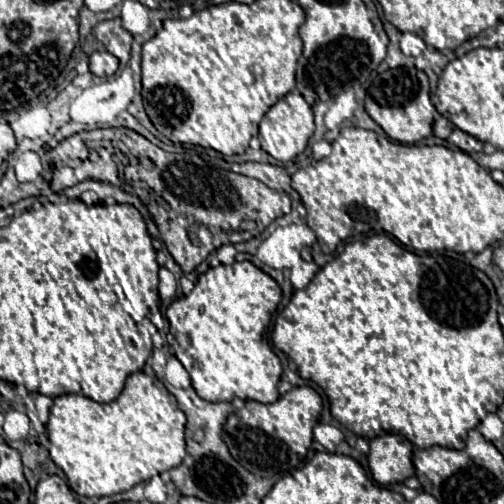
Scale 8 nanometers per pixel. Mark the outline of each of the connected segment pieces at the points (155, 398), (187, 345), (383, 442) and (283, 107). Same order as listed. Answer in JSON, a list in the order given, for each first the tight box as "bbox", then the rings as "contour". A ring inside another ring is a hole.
[{"bbox":[46,372,186,498],"contour":[[[134,372],[122,394],[108,404],[98,404],[82,394],[54,398],[46,424],[50,458],[64,470],[68,486],[76,494],[88,498],[120,494],[184,460],[186,422],[184,412],[158,378]]]},{"bbox":[168,262,282,402],"contour":[[[234,262],[208,268],[198,276],[190,294],[176,298],[168,310],[170,334],[178,342],[174,356],[192,378],[192,388],[204,400],[230,402],[232,398],[276,402],[282,366],[266,340],[266,328],[278,308],[282,290],[274,278],[252,262]]]},{"bbox":[368,434,414,484],"contour":[[[382,434],[370,440],[368,468],[378,484],[404,482],[414,476],[412,444],[400,434]]]},{"bbox":[260,90,314,162],"contour":[[[298,90],[288,92],[284,98],[280,98],[262,118],[260,122],[260,144],[262,148],[274,156],[280,162],[288,162],[304,152],[308,146],[308,140],[314,132],[314,114],[310,104],[304,100],[304,96]]]}]

